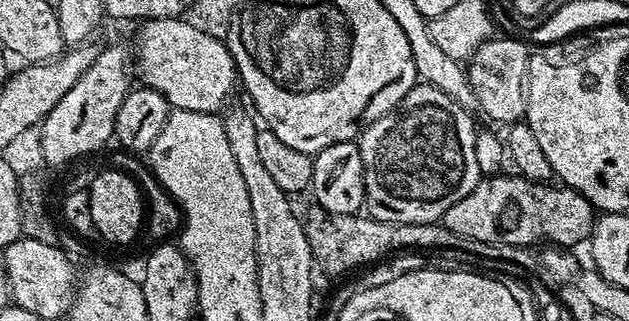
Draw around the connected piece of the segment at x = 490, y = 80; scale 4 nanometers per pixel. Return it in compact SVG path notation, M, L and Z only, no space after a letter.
M492 37L479 45L466 63L467 80L475 93L478 109L483 109L495 122L510 124L524 117L525 83L529 69L528 43L524 42L515 38Z

